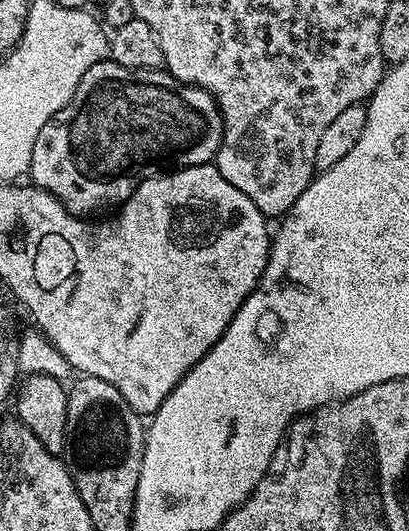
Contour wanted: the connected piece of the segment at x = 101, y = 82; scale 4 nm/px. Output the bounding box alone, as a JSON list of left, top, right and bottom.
[28,60,222,216]

